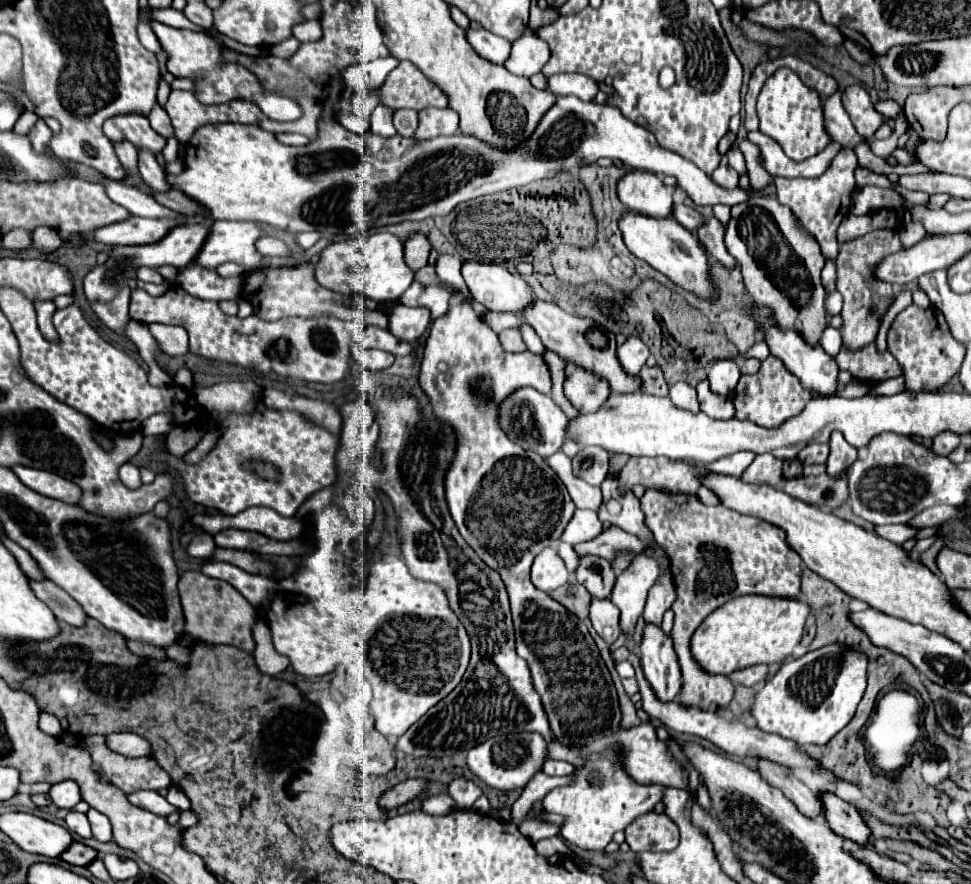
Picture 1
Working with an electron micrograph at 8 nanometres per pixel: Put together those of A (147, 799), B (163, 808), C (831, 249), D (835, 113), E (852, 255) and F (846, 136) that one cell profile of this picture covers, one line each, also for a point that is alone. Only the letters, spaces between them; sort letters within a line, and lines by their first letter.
A B
C
D F
E

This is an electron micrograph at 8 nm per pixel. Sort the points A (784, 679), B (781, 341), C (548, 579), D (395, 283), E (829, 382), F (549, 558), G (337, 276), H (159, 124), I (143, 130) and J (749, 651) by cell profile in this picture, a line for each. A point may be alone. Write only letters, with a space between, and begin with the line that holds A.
A
B E
C F
D G
H
I
J

